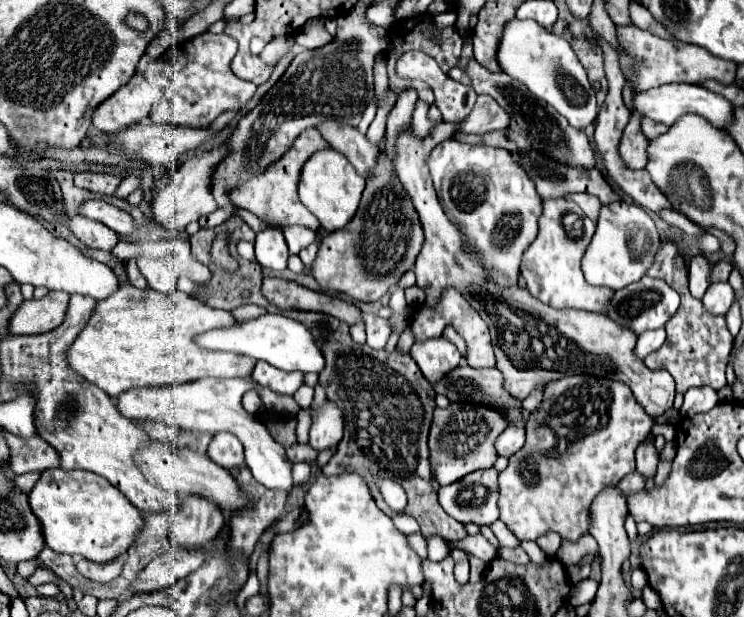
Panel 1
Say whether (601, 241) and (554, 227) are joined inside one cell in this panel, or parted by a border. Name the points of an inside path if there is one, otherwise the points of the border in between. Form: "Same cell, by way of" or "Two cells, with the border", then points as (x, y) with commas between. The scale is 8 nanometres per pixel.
Two cells, with the border (596, 223), (596, 231), (583, 255), (581, 267), (585, 279), (592, 286), (611, 288), (614, 291)

